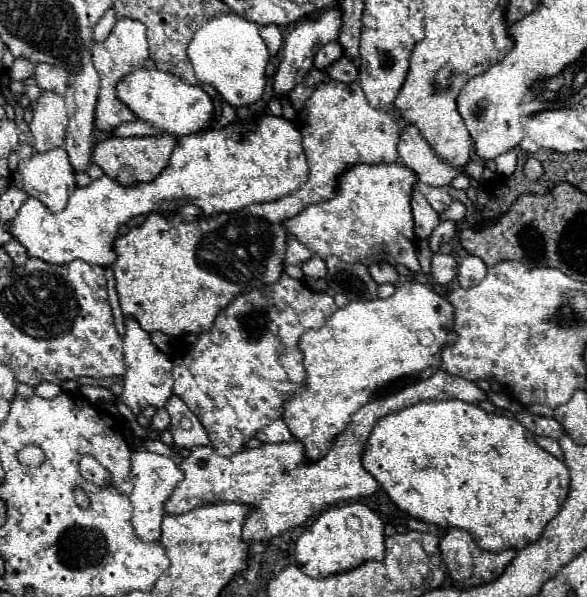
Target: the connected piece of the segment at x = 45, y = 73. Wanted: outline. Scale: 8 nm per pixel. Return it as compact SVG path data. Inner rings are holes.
M49 63L37 65L35 83L43 91L57 91L59 95L63 95L67 89L67 81L69 81L69 75L67 75L67 71L63 71L63 67L53 67Z

